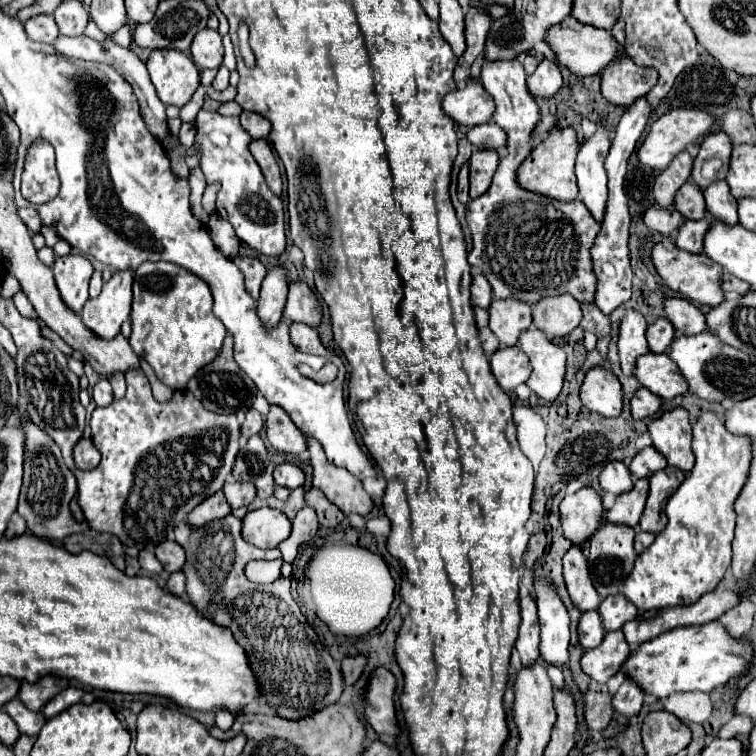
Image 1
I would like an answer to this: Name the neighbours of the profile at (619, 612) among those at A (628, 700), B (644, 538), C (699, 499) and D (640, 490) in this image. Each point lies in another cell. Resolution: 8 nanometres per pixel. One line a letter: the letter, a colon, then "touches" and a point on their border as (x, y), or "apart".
A: apart
B: apart
C: touches (632, 603)
D: apart

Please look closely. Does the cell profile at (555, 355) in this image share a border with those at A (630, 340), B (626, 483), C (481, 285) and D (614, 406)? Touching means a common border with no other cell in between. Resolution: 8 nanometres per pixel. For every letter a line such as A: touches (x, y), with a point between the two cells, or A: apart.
A: apart
B: apart
C: apart
D: apart

